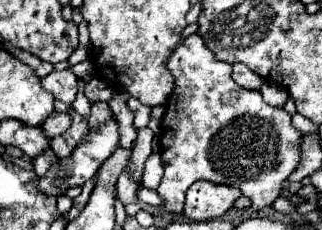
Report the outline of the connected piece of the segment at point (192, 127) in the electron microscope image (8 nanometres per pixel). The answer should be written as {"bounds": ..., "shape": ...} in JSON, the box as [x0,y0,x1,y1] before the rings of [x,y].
{"bounds":[158,33,300,213],"shape":[[[194,33],[188,35],[172,53],[168,69],[176,77],[174,93],[168,97],[166,111],[160,123],[160,151],[164,163],[164,177],[158,185],[158,193],[164,199],[164,209],[180,213],[184,205],[184,193],[194,181],[212,181],[230,185],[242,191],[244,197],[252,201],[252,209],[260,211],[272,207],[280,197],[284,181],[296,169],[300,159],[300,131],[294,129],[292,117],[284,107],[272,107],[262,99],[260,91],[242,89],[234,79],[230,65],[214,59],[212,51],[206,47],[206,41]]]}

